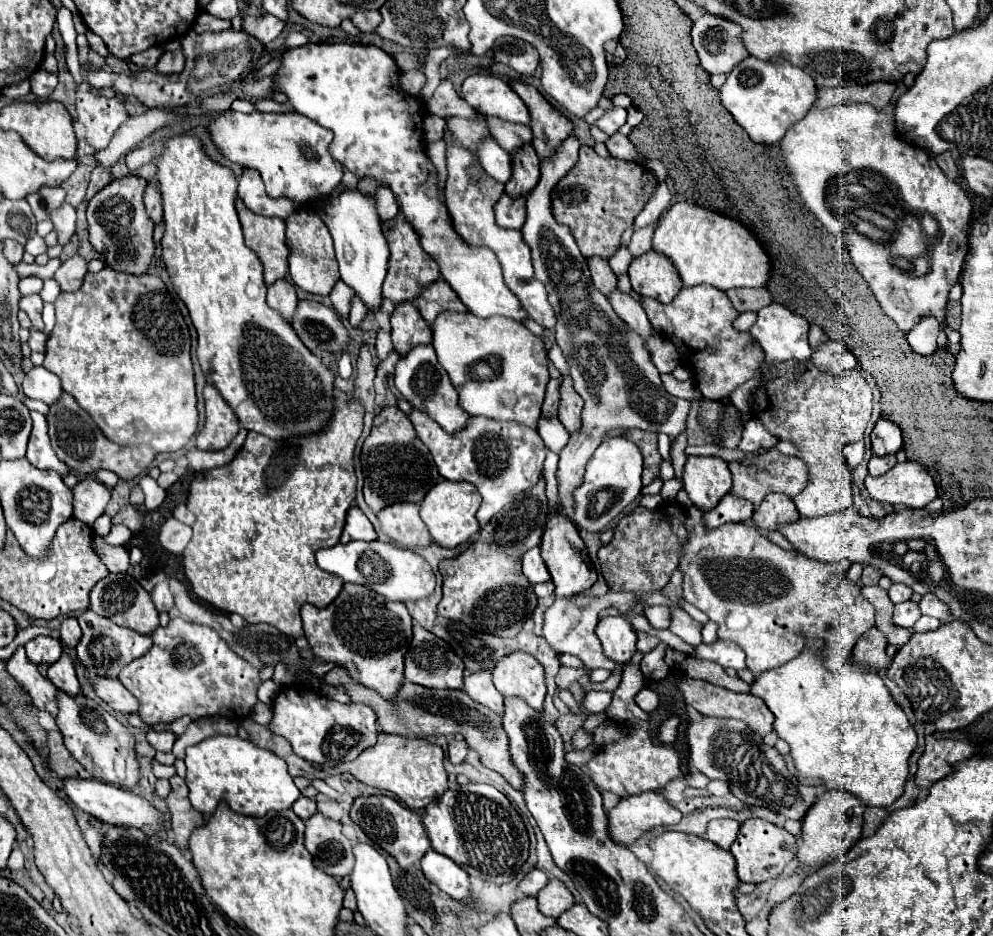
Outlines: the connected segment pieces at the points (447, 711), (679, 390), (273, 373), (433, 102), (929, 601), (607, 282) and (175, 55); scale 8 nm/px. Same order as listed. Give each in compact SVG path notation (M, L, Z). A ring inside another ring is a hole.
M334 667L322 679L312 677L310 683L316 687L320 683L340 687L348 693L348 697L354 703L364 703L372 707L378 717L378 725L380 729L384 729L384 733L396 733L396 735L412 733L416 737L428 737L428 735L448 737L448 735L460 733L468 743L468 747L480 755L480 761L484 767L500 773L516 791L522 791L522 785L524 785L522 773L518 773L518 769L514 769L514 763L510 761L508 737L506 737L506 731L500 727L500 717L492 709L486 709L484 705L478 705L476 701L472 701L464 691L438 691L438 689L428 689L428 687L404 681L402 689L398 689L398 697L394 697L394 701L386 701L378 697L378 693L374 693L372 689L366 689L364 685L354 683L354 679L350 679L346 669L342 667Z
M662 373L660 379L662 379L666 391L670 391L670 393L676 395L676 397L682 397L682 399L700 399L700 397L702 397L702 395L698 393L698 389L696 389L696 385L694 385L692 379L688 379L688 381L678 381L678 379L674 379L674 377L668 375L668 373Z
M182 135L182 137L168 137L164 141L166 141L164 143L166 149L164 149L162 157L156 159L158 187L160 187L160 193L164 197L164 221L166 221L166 231L164 231L164 237L162 237L162 259L166 263L166 269L168 269L170 281L174 285L174 291L186 303L186 307L190 311L190 319L192 319L192 323L196 327L196 333L198 333L196 353L198 353L198 363L200 363L200 369L202 369L206 381L212 383L220 391L224 401L236 413L242 427L248 429L248 431L258 431L258 433L262 433L262 435L266 435L270 439L286 439L286 437L294 437L294 435L312 435L312 433L324 431L330 425L332 417L334 417L334 401L336 401L334 399L334 377L336 375L316 355L312 355L310 349L306 349L302 339L294 333L292 325L276 309L270 309L266 305L266 285L264 285L264 279L262 279L262 263L258 261L256 253L250 247L246 247L244 237L242 237L242 227L240 227L240 221L238 221L238 213L234 209L238 179L234 177L234 173L228 167L222 167L222 165L214 163L202 151L202 145L200 145L200 141L196 137Z
M442 79L438 89L434 91L432 99L428 101L428 109L432 115L438 115L438 117L464 117L464 119L478 119L480 113L466 105L464 99L460 99L460 95L454 91L452 87L452 81L450 79Z
M926 593L922 597L920 609L922 609L922 615L936 617L942 623L950 621L950 609L946 609L946 605L942 605L942 601L938 601L938 597L934 597L934 593Z
M590 257L590 259L586 259L586 263L588 263L588 269L592 273L594 287L598 291L602 291L604 295L610 295L610 291L616 289L616 275L610 269L608 261L602 261L600 257Z
M166 51L160 55L158 63L156 63L156 71L158 73L164 73L164 75L170 75L170 73L178 73L184 69L184 55L182 51Z

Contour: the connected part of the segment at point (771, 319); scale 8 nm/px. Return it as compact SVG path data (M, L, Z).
M770 303L768 307L758 311L758 319L754 323L754 327L750 329L752 337L760 343L760 347L766 353L764 363L782 363L788 359L794 361L804 361L812 357L812 349L808 345L808 321L796 313L792 313L790 309L786 309L784 305L778 303Z

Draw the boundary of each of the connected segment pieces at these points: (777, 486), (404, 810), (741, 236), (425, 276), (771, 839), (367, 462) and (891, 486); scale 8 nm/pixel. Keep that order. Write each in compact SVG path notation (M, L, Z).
M770 449L770 451L760 453L760 455L732 461L730 471L732 471L732 479L734 479L732 493L752 501L756 507L762 503L762 499L768 493L784 493L788 497L794 497L806 487L806 481L808 481L806 465L796 457L784 457L778 449Z
M388 795L356 797L352 803L352 809L350 809L350 817L370 837L370 841L374 845L388 851L404 869L410 865L418 865L422 855L430 849L430 841L424 831L420 815L414 813L412 809L400 805L396 799L392 799Z
M686 201L674 203L662 217L654 231L652 249L670 257L686 287L708 283L716 289L728 291L732 287L764 287L772 277L770 257L740 221L714 213L710 209L690 205Z
M398 213L394 219L386 221L382 225L382 233L384 233L388 249L390 249L388 273L386 273L386 281L382 285L382 295L384 295L384 299L390 299L396 305L406 303L406 301L414 301L420 295L420 287L426 287L442 277L440 269L438 269L438 265L434 265L436 261L420 247L418 235L408 225L408 221L404 219L402 213Z
M764 819L744 821L730 849L732 855L736 857L736 871L738 871L740 881L762 883L766 879L774 879L794 859L794 845L796 845L796 837L770 821L764 821Z
M384 407L374 417L374 427L362 445L362 473L364 473L364 499L374 513L380 509L410 501L418 503L438 483L438 469L430 457L430 451L416 437L416 431L404 411L398 407Z
M914 461L896 463L894 469L882 477L868 475L864 485L874 501L906 505L910 509L922 509L938 495L930 473Z

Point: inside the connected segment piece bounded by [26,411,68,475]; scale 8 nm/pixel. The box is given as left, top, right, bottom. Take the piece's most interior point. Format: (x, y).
(39, 453)

